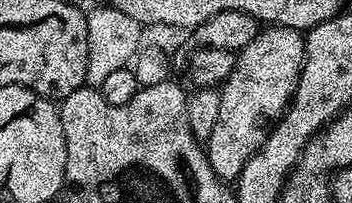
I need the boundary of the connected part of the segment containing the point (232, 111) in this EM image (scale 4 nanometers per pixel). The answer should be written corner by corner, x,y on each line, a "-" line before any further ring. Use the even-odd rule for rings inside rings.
268,26
237,53
235,68
221,83
221,107
205,149
210,166
221,181
232,182
240,177
250,156
265,142
269,130
287,109
304,66
304,39
299,30

